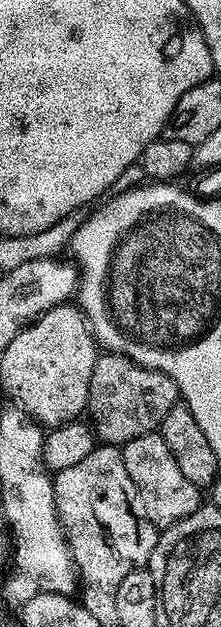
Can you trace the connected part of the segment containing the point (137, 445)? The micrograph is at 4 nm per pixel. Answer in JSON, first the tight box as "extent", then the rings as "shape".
{"extent":[121,431,200,528],"shape":[[[161,431],[140,434],[127,444],[121,445],[121,449],[128,478],[132,478],[136,494],[140,494],[141,515],[145,516],[148,522],[152,522],[155,528],[171,528],[199,508],[200,490],[192,486],[192,482],[184,478],[180,466],[176,466],[176,458],[172,458],[172,450],[168,450],[168,442],[164,442]]]}

